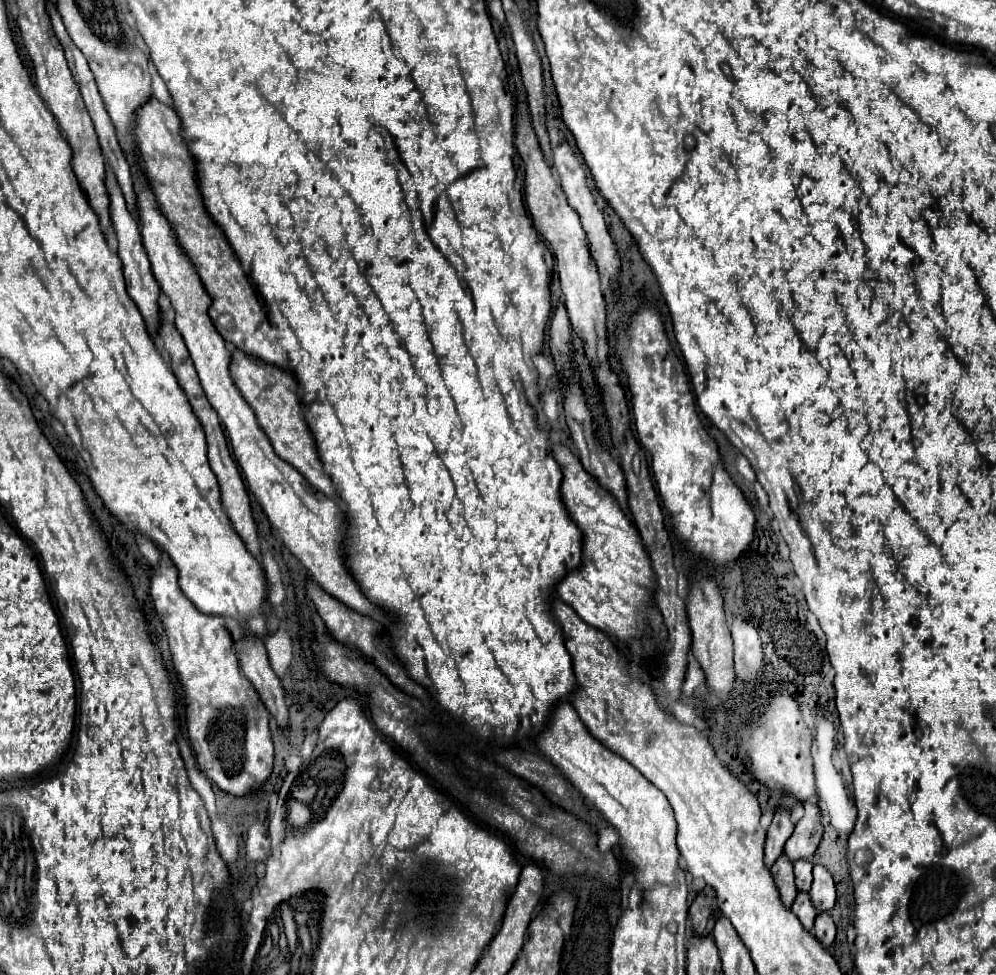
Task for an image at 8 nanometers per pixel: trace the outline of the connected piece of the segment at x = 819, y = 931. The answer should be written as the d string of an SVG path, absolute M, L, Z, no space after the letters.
M826 913L826 915L818 915L816 917L816 923L814 923L814 937L828 949L834 939L836 939L836 927L834 927L834 921L832 917Z

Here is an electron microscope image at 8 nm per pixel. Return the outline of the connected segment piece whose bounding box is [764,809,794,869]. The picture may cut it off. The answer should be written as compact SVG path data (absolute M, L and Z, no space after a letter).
M784 809L776 811L772 825L768 827L768 835L766 835L766 847L764 847L766 869L770 869L774 865L774 861L782 855L784 843L788 841L792 831L794 831L794 825L790 823L790 813Z

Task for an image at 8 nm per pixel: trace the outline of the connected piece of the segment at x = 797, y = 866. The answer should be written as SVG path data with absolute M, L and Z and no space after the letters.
M800 859L798 863L794 863L794 877L796 877L796 889L808 893L812 885L812 863L808 859Z

